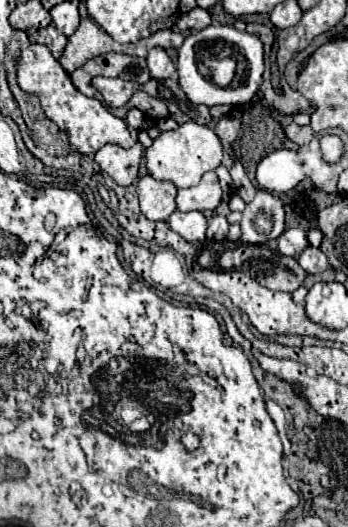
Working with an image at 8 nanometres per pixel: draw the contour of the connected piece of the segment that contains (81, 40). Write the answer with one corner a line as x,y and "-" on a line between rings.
82,17
76,33
68,37
66,49
60,57
60,65
68,73
82,67
88,59
94,59
94,57
108,52
146,57
152,48
160,47
160,31
140,40
138,43
121,44
114,41
104,29
96,26
98,26
97,23
92,19

